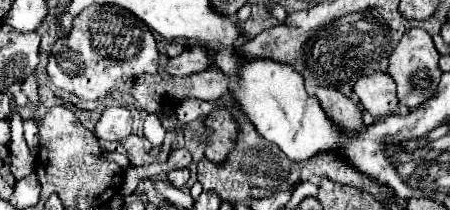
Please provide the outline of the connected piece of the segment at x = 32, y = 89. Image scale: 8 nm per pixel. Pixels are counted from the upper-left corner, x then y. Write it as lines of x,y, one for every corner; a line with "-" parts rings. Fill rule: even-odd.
34,71
34,75
30,75
30,77
26,79
26,83
22,83
22,93
26,93
26,95
28,95
28,100
35,108
38,108
40,105
40,97
36,79
38,79
38,71

